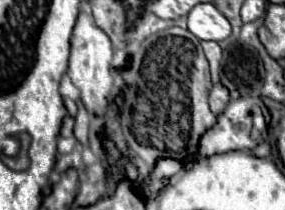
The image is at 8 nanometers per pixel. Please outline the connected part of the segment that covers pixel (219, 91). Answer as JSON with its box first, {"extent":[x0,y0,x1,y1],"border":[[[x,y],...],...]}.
{"extent":[210,84,228,114],"border":[[[214,84],[214,88],[210,90],[210,110],[214,114],[222,114],[224,108],[228,106],[228,88],[224,84]]]}

